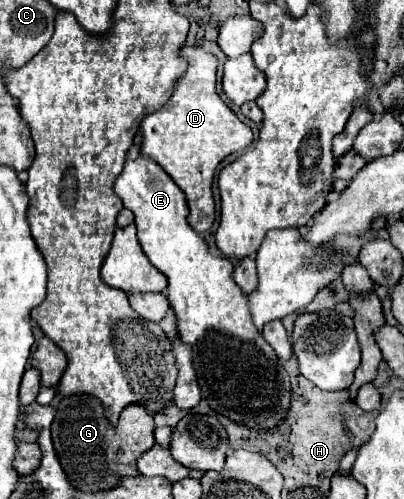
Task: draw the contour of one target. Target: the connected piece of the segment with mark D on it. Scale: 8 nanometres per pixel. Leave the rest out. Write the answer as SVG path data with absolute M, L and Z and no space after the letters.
M182 48L180 56L188 60L188 70L176 80L172 98L144 118L140 152L154 158L182 188L190 208L190 226L202 234L214 224L214 172L226 156L252 144L252 130L238 120L216 92L216 56L200 48Z

